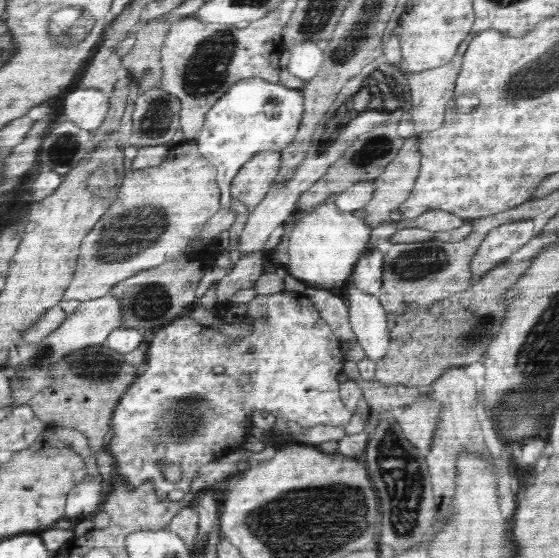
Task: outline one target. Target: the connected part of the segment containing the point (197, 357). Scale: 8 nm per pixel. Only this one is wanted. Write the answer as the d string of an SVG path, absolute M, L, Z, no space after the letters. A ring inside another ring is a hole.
M306 293L258 294L248 303L230 301L216 305L214 310L220 321L228 325L252 325L252 333L245 337L230 337L220 329L203 326L188 316L156 330L150 351L147 351L148 369L144 375L138 375L118 401L111 421L112 438L107 450L115 460L118 483L140 487L146 481L152 481L156 489L154 493L161 500L178 501L190 491L200 467L242 449L250 435L248 431L252 431L252 417L256 411L272 413L282 421L294 421L302 427L332 424L345 428L353 416L354 411L343 403L339 394L346 364L340 354L341 341L333 335ZM250 347L254 347L254 353L248 353ZM162 463L180 465L180 469L186 467L186 487L170 483L162 473Z

